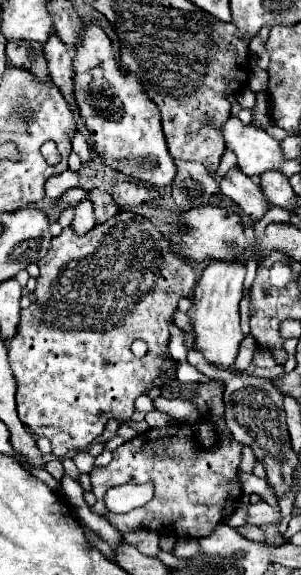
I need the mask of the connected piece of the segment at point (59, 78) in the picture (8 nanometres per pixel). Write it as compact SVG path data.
M51 34L49 40L45 42L45 58L49 64L49 74L53 84L61 90L61 94L67 98L71 104L73 114L79 118L79 110L75 104L75 94L73 94L73 58L67 50L67 46L57 38L57 34Z

